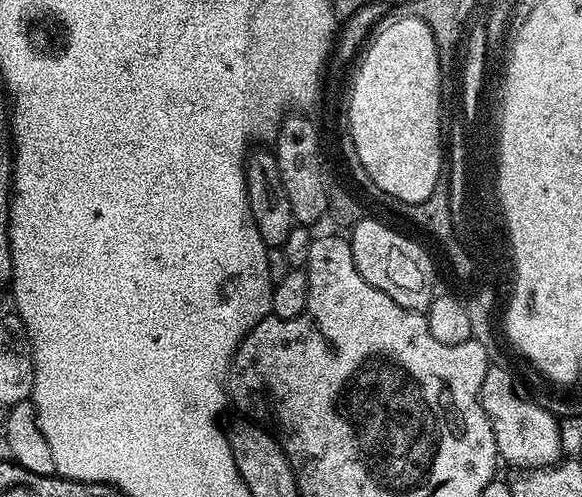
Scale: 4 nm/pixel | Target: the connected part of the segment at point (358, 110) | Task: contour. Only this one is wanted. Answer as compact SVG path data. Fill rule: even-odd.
M419 20L393 22L391 28L383 31L383 36L376 38L375 45L369 46L367 64L363 64L359 84L355 84L348 122L361 166L368 172L375 188L392 196L392 201L425 202L444 175L445 145L439 141L439 132L435 132L435 92L441 95L441 88L437 42L427 24L419 24Z

